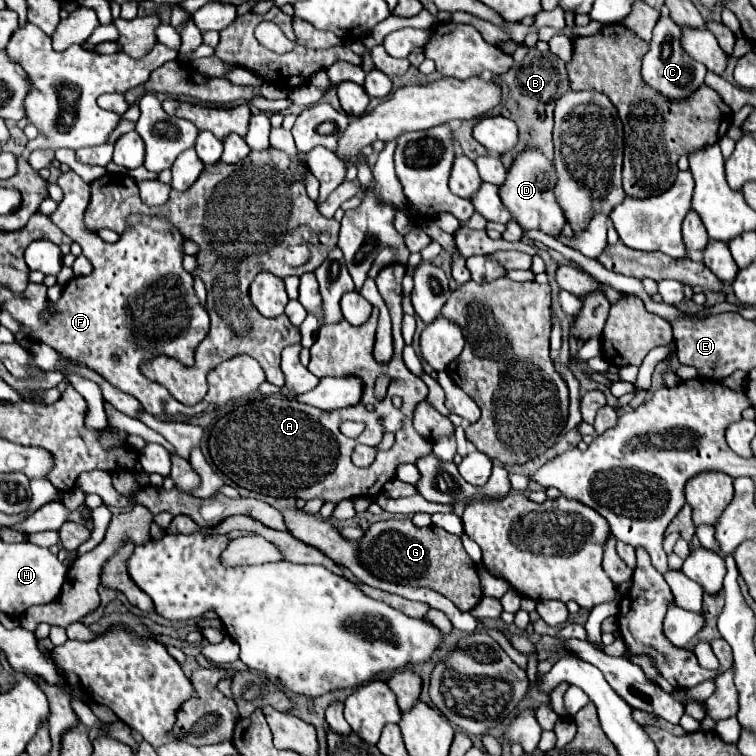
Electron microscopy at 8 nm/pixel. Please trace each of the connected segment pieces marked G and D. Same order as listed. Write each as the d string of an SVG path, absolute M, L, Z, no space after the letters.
M385 520L385 522L375 522L369 526L369 530L363 534L363 538L357 542L357 556L361 564L373 576L379 580L389 580L391 584L409 584L413 588L431 588L437 590L439 594L447 596L459 610L471 610L477 606L477 602L483 598L479 574L475 562L467 556L467 552L461 546L461 538L457 534L449 534L447 530L439 526L427 526L427 528L417 528L411 520Z
M527 148L523 154L517 156L511 170L507 172L507 180L503 182L499 194L505 208L509 208L513 220L523 230L541 230L549 236L559 236L565 226L565 216L555 200L553 188L555 188L555 168L537 148Z

